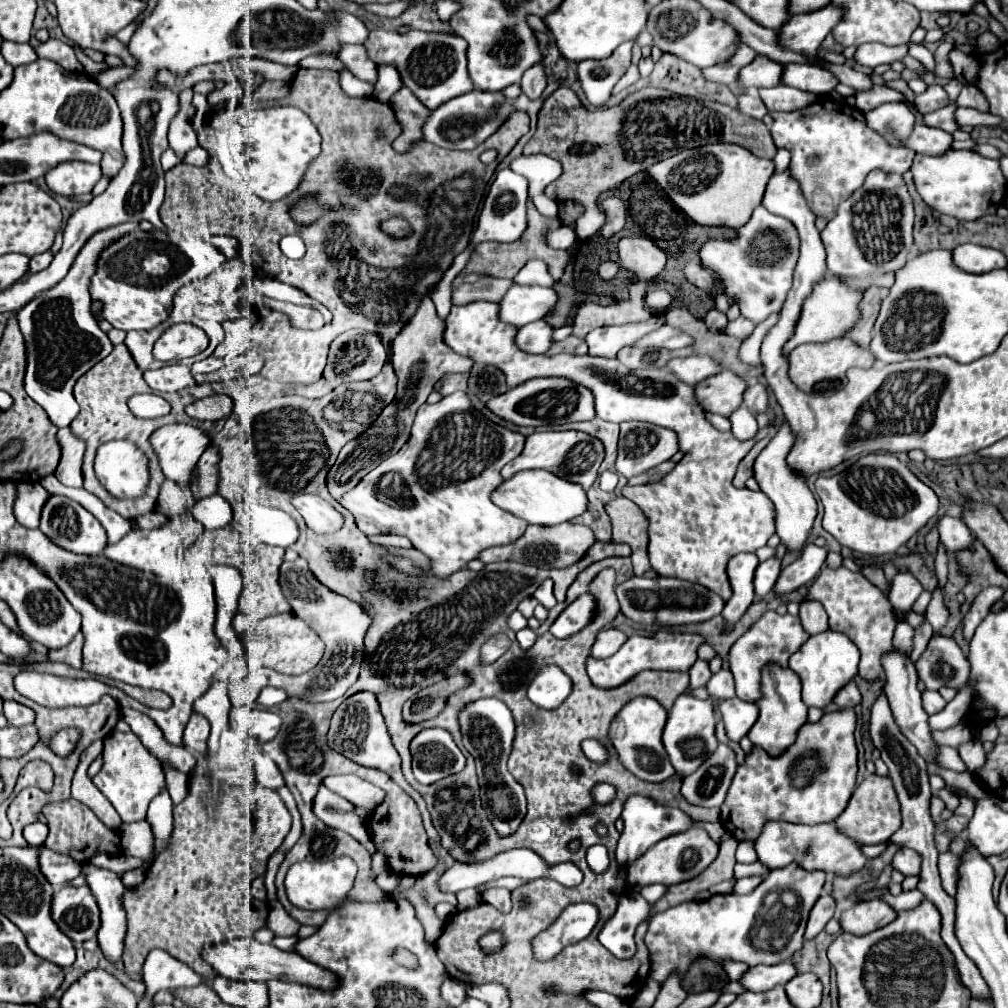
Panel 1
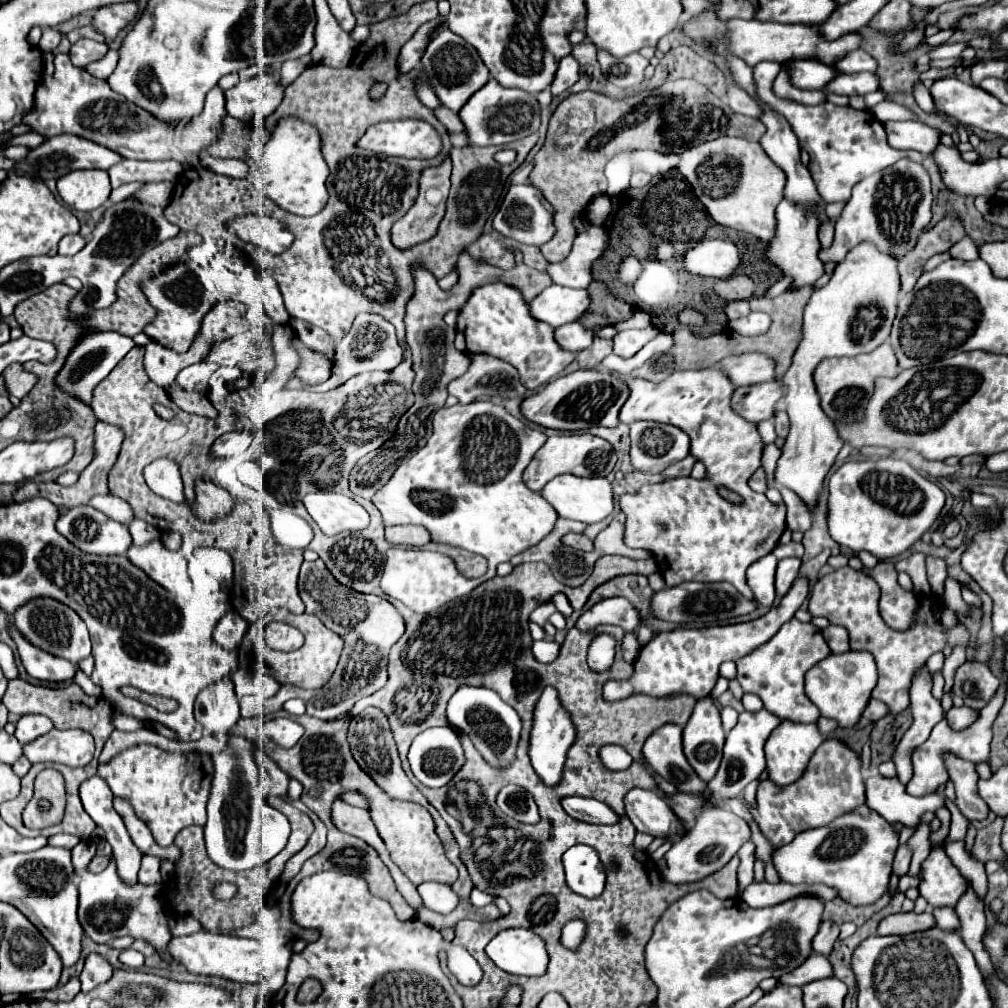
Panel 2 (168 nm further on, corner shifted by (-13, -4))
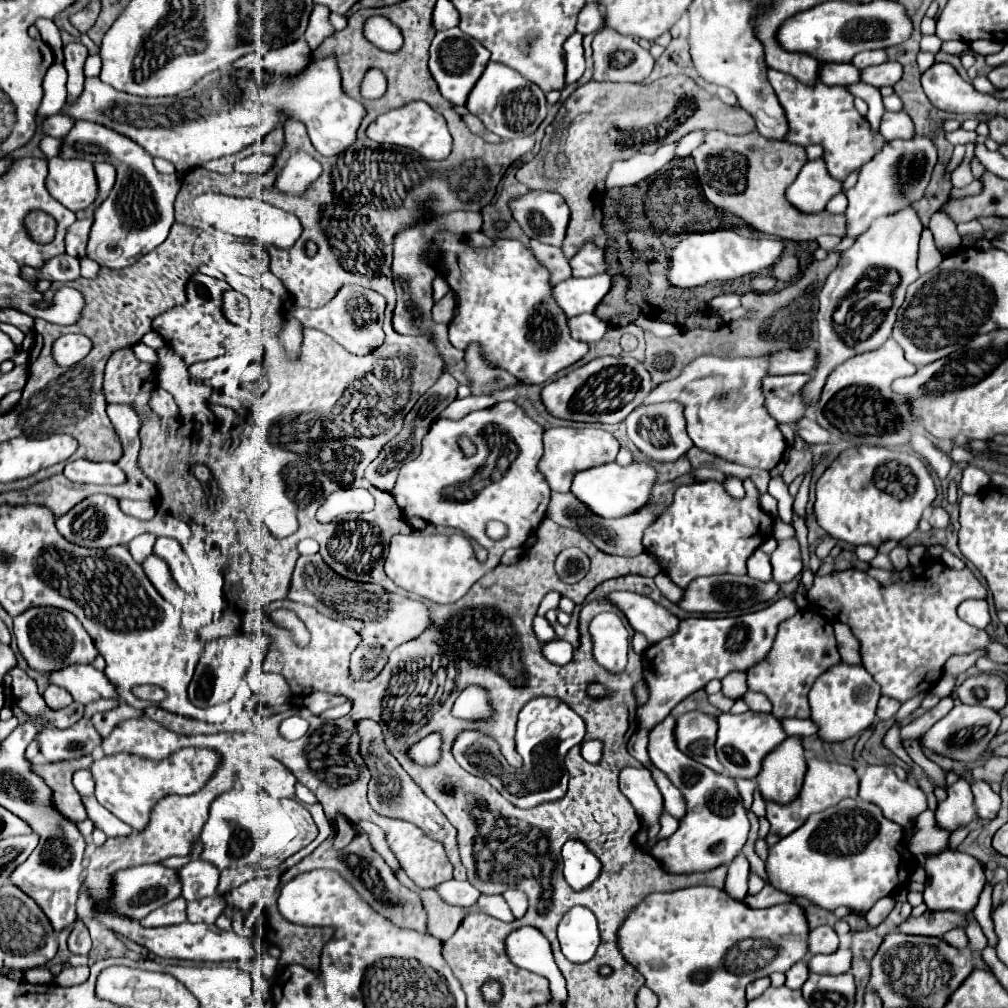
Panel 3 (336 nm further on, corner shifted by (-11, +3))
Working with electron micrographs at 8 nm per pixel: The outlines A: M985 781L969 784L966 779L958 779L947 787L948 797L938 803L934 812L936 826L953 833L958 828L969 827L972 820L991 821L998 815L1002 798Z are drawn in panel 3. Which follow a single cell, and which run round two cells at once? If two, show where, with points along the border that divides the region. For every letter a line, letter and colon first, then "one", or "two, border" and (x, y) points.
A: two, border (971, 784), (973, 806), (978, 819)

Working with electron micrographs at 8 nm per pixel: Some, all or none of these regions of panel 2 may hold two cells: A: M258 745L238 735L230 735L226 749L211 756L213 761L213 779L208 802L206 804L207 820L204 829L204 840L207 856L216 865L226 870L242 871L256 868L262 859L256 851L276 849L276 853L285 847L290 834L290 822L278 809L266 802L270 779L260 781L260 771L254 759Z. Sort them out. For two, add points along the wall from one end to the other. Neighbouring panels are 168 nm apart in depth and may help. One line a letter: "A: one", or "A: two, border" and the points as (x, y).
A: one

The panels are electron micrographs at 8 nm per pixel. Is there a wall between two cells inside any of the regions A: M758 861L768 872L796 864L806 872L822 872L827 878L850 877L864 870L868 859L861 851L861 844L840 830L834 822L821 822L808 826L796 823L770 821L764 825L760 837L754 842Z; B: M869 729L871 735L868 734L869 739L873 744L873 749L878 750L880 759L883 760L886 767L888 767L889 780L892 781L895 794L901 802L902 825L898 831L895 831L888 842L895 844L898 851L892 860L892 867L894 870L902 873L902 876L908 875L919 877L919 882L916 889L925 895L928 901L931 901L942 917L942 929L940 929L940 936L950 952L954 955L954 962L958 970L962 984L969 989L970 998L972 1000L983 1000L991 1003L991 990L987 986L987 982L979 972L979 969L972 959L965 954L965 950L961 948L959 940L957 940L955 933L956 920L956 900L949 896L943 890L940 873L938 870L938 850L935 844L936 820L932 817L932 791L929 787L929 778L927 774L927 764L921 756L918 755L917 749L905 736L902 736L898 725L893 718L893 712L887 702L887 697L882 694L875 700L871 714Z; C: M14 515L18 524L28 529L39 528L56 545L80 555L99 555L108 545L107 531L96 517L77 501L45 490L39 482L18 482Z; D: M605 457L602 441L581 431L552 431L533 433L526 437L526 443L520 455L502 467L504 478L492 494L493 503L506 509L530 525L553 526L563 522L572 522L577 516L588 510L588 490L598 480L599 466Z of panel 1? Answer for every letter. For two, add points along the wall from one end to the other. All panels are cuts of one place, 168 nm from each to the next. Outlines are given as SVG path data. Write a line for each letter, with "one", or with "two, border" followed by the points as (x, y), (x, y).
A: one
B: two, border (898, 848), (912, 848), (920, 855), (921, 868), (919, 876)
C: two, border (52, 494), (44, 503), (40, 512), (38, 527)
D: two, border (504, 480), (525, 469), (543, 468), (567, 480), (578, 483), (586, 491)

